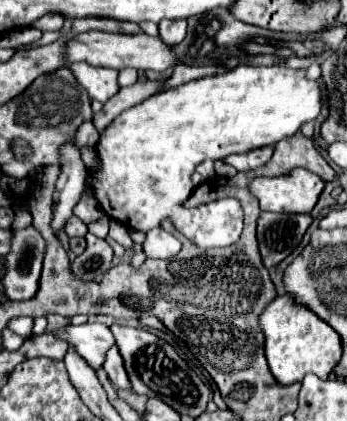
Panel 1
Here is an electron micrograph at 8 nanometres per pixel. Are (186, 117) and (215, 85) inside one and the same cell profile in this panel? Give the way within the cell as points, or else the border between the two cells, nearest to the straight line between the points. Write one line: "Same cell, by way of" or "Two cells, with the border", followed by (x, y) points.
Same cell, by way of (200, 98)

